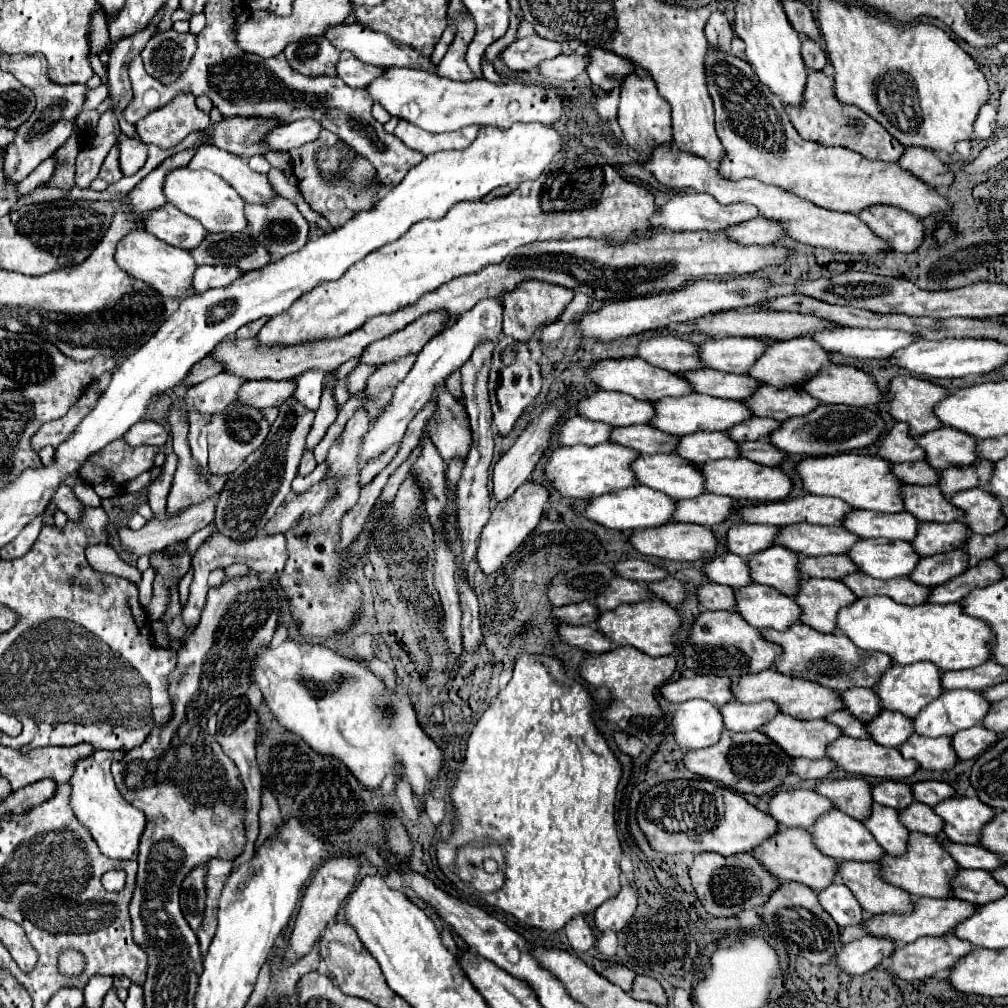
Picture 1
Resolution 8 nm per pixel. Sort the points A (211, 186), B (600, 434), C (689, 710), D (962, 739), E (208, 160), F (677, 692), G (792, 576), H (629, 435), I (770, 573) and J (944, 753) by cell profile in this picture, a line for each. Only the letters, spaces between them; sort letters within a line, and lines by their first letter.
A
B
C
D
E
F
G I
H
J

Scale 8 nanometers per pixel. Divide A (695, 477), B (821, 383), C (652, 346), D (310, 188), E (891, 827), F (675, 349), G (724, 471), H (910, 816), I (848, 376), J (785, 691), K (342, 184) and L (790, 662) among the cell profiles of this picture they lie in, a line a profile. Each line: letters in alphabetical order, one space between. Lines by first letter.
A
B I
C F
D K
E
G
H
J
L

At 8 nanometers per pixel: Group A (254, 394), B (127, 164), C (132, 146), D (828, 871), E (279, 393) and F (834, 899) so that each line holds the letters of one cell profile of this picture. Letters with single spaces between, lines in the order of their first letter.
A E
B C
D
F

